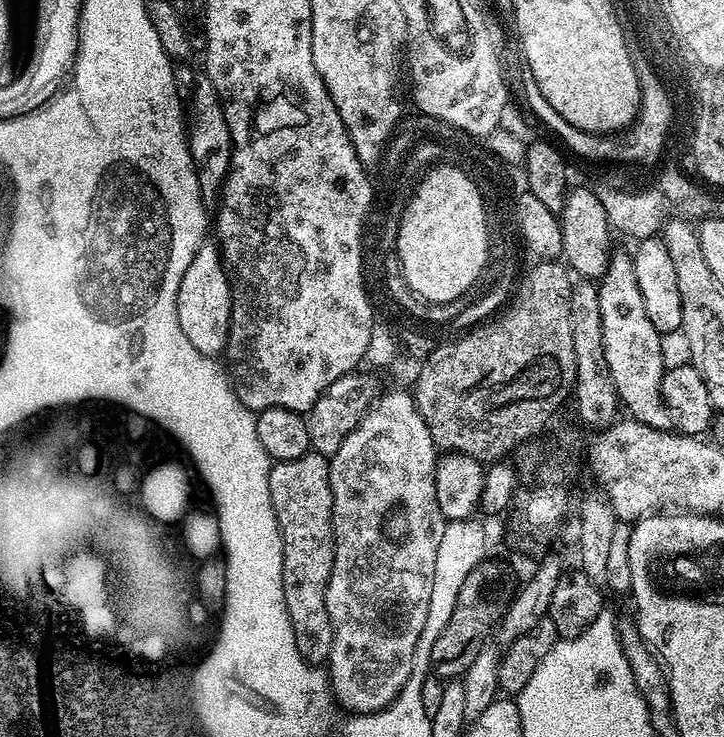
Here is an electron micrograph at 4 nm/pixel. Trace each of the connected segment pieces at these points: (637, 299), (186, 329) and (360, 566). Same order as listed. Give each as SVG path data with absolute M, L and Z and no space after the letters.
M613 251L604 275L599 277L597 294L606 365L623 411L628 411L625 413L631 419L646 426L671 429L672 415L660 393L660 383L666 371L664 348L660 345L662 334L646 315L646 302L642 302L638 274L634 274L634 262L629 253Z
M212 242L201 243L200 247L193 251L192 260L185 267L184 277L176 288L176 317L193 351L199 352L206 358L219 357L223 353L224 343L228 341L228 319L231 313L232 288L228 284L228 274L220 263L217 245Z
M388 392L379 397L369 408L368 413L360 420L360 425L352 431L349 436L342 442L342 446L338 446L338 450L330 458L328 466L328 485L332 491L332 537L336 543L336 549L334 550L334 562L332 563L332 577L328 583L328 589L326 590L326 610L330 614L332 619L332 625L334 626L334 646L330 650L330 658L326 665L327 675L330 677L330 692L333 697L336 696L340 699L340 704L344 708L349 708L349 713L352 714L367 714L370 712L382 712L391 709L392 703L405 691L404 688L407 684L410 684L412 680L412 664L414 663L414 654L416 653L416 647L418 646L418 638L422 634L422 630L426 626L426 610L430 610L430 586L434 582L434 561L438 559L438 542L442 542L442 530L446 523L442 510L438 506L436 501L436 491L434 490L434 474L436 473L436 462L438 459L438 449L436 443L432 440L430 430L426 426L426 422L421 418L420 411L416 408L416 401L411 395L408 396L404 392Z

